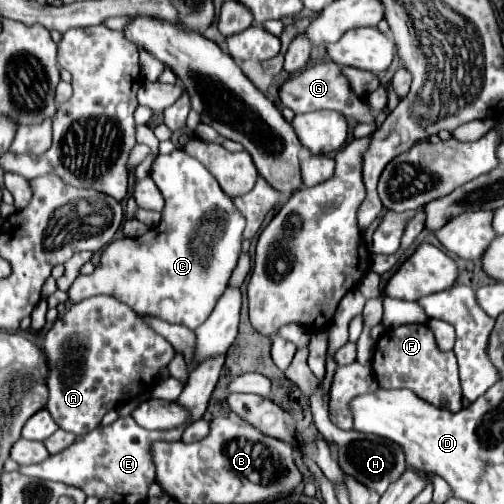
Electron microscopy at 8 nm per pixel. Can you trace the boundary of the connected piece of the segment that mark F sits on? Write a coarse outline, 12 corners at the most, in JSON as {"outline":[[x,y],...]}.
{"outline":[[428,325],[380,335],[374,375],[452,413],[462,409],[454,351]]}

